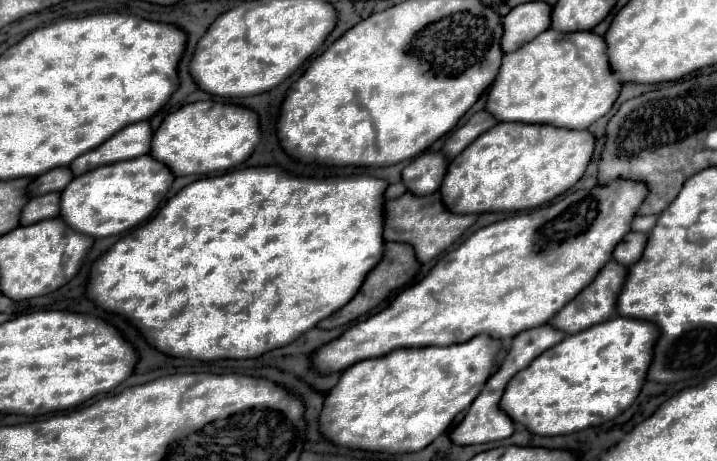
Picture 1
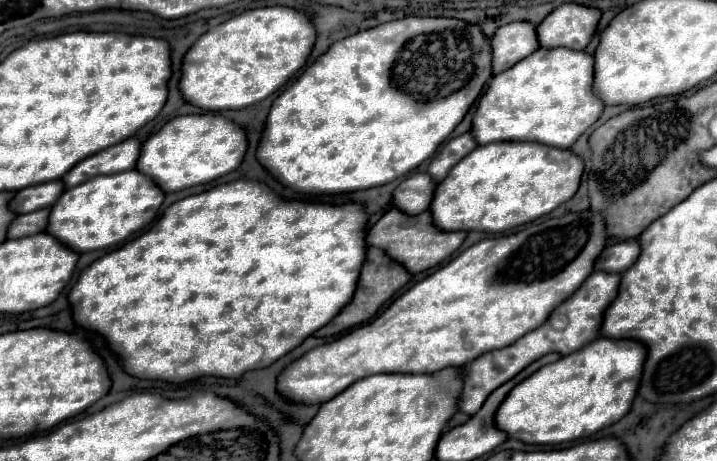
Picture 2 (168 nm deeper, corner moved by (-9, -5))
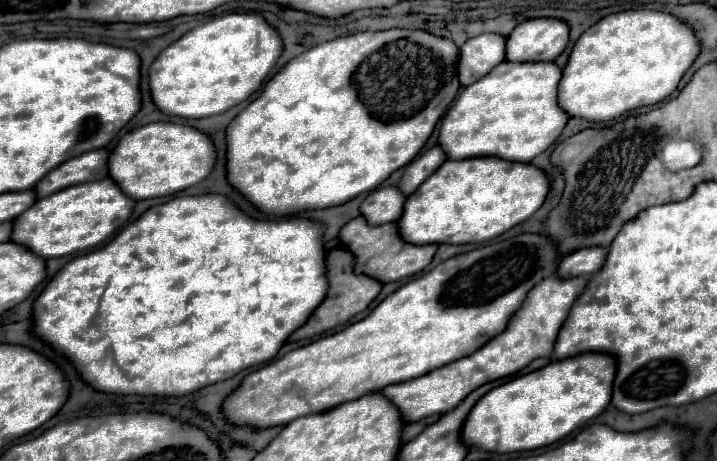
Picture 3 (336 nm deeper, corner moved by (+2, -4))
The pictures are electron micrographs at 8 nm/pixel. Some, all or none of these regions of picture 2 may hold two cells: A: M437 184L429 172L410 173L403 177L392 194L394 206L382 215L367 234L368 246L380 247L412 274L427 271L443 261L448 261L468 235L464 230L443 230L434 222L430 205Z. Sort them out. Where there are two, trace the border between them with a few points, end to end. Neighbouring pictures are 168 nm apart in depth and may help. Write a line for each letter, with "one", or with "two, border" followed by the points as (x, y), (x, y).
A: two, border (393, 206), (408, 213), (418, 213), (424, 209), (429, 210)

